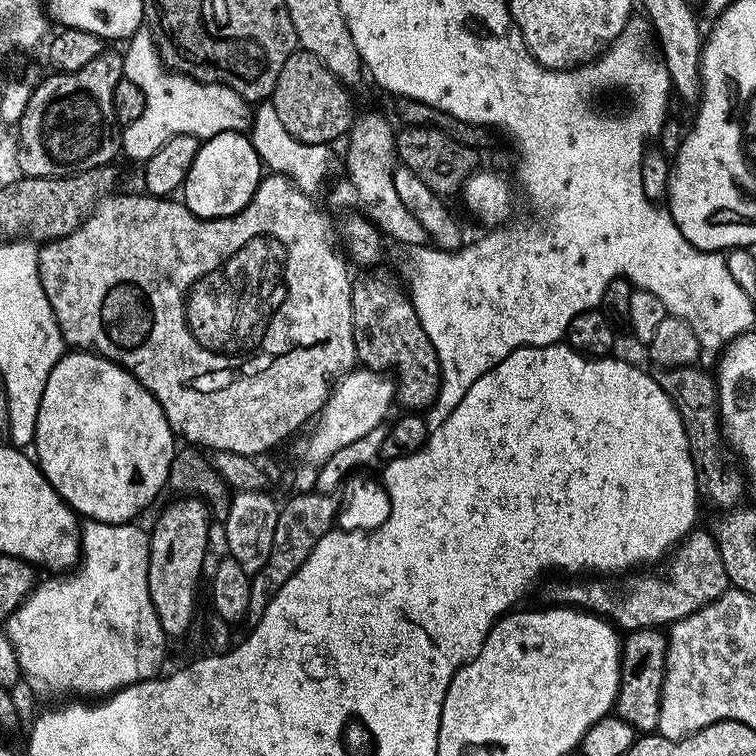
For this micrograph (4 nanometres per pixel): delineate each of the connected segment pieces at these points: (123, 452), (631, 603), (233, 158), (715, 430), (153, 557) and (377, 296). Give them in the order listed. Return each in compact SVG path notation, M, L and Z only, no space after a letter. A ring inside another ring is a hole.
M68 350L61 356L60 360L50 370L50 378L46 378L46 390L42 390L42 406L38 406L38 422L36 423L36 438L34 441L35 459L38 461L40 468L44 471L44 476L54 486L54 490L72 507L72 511L81 517L90 520L101 520L107 524L126 524L137 519L136 515L159 494L165 491L168 483L168 471L172 465L172 460L176 457L178 451L177 437L174 435L171 426L168 424L166 414L162 414L162 406L122 366L118 366L114 361L100 356L96 352L85 352L83 350Z
M693 530L676 545L667 557L661 576L636 576L629 584L615 584L615 579L588 578L585 584L560 584L552 596L557 605L571 606L604 617L617 629L636 632L640 628L671 626L682 618L702 610L727 592L730 585L726 566L722 566L722 554L711 531Z
M223 132L197 147L196 157L182 185L182 202L203 220L233 216L251 202L261 179L262 163L251 139L243 132Z
M688 365L686 367L657 367L652 374L659 388L675 404L680 421L686 430L687 446L691 454L691 464L694 466L696 491L699 497L708 498L716 505L733 509L743 492L746 492L746 482L741 473L734 473L725 466L726 458L716 439L721 439L719 392L713 375L703 367Z
M176 498L176 501L156 520L156 529L151 529L148 542L148 589L150 602L154 602L154 614L162 624L165 637L180 636L192 624L196 616L196 586L200 571L204 568L204 555L208 552L208 520L210 513L203 500Z
M364 270L352 282L352 321L354 322L354 350L356 359L365 368L374 372L394 371L396 386L395 399L405 404L408 410L424 410L436 399L436 392L440 389L440 367L434 346L430 338L426 338L426 330L422 330L418 314L414 310L409 293L400 289L399 284L392 276L387 276L380 270Z

